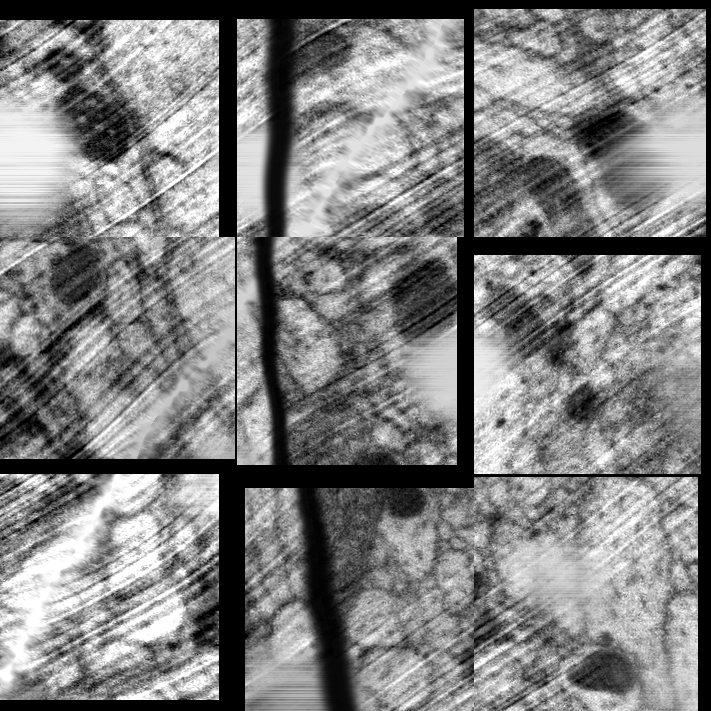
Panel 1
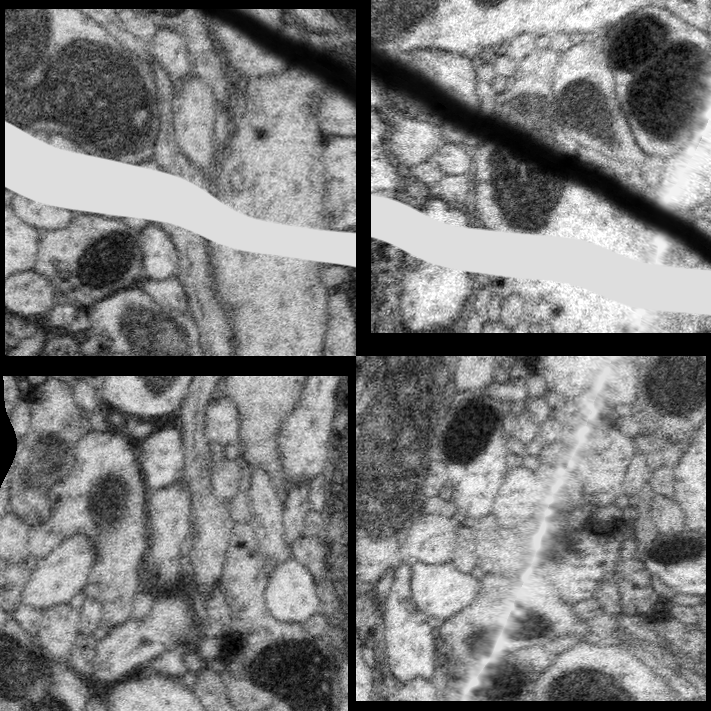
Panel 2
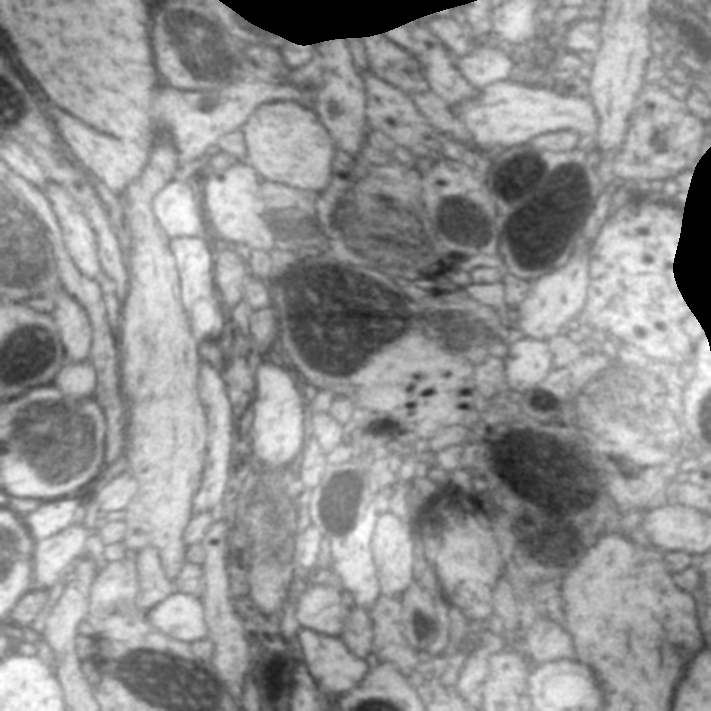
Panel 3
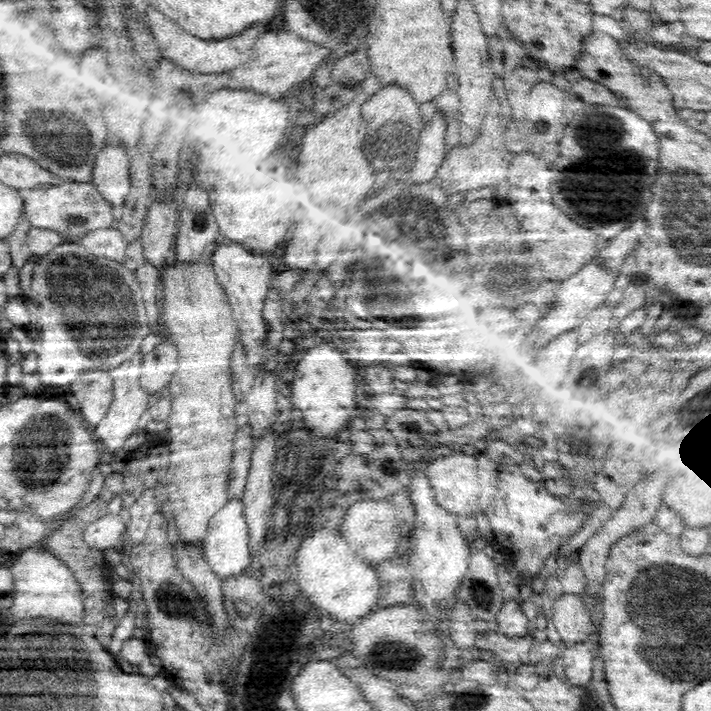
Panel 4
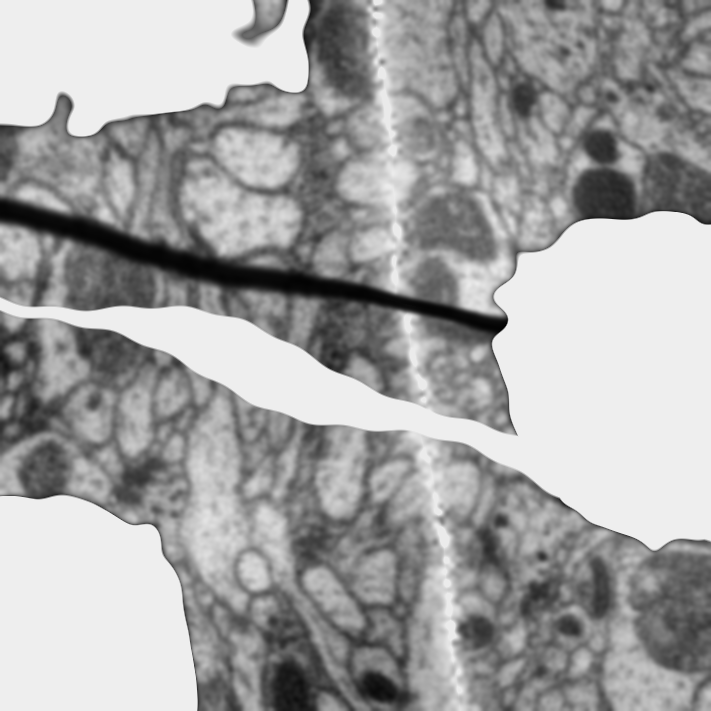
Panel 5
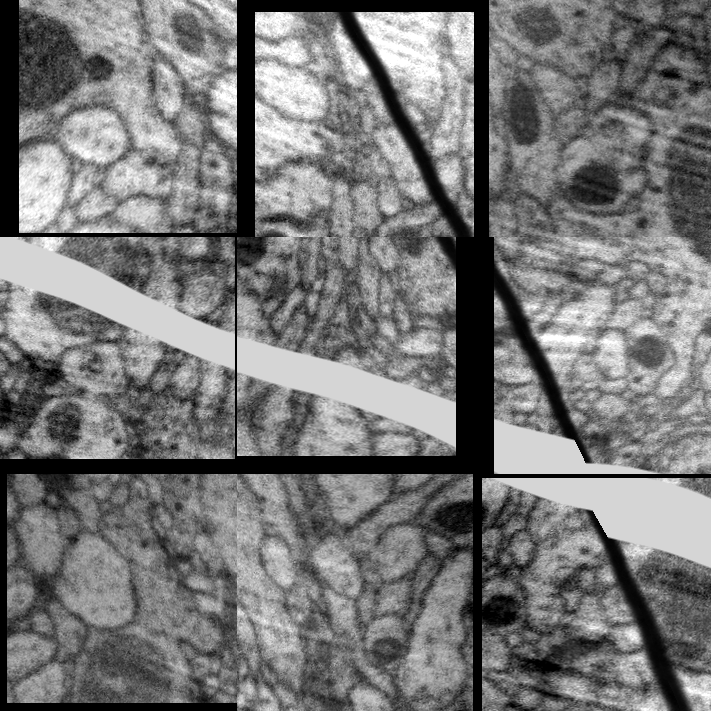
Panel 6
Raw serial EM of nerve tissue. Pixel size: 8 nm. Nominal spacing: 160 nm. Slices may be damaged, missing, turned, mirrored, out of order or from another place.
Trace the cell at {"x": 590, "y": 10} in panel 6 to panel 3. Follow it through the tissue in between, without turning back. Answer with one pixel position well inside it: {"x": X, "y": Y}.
{"x": 393, "y": 66}

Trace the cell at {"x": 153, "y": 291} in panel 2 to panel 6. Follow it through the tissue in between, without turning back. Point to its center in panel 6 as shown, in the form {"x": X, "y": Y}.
{"x": 146, "y": 214}

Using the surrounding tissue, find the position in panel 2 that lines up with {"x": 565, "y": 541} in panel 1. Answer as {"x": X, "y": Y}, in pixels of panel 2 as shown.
{"x": 661, "y": 440}

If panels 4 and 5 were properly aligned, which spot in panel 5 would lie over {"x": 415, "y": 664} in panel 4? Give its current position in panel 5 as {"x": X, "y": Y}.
{"x": 412, "y": 708}

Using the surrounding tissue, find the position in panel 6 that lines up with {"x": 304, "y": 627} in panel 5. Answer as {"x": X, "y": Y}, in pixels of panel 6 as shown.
{"x": 332, "y": 617}

